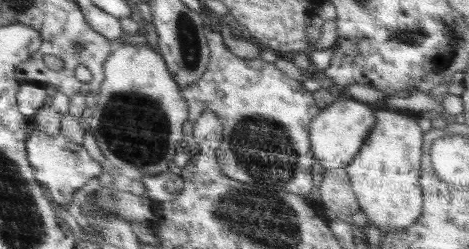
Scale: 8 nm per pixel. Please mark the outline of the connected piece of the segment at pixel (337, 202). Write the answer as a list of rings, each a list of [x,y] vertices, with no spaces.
[[[345,168],[325,169],[319,193],[319,201],[337,214],[352,215],[360,211]]]

